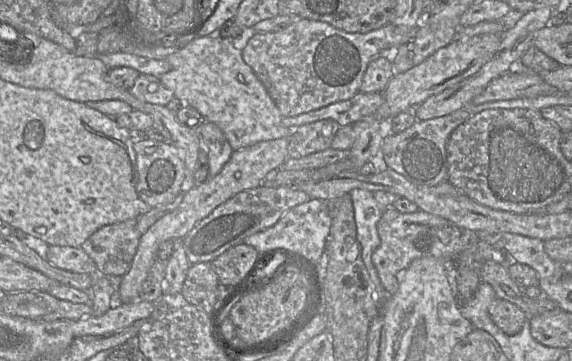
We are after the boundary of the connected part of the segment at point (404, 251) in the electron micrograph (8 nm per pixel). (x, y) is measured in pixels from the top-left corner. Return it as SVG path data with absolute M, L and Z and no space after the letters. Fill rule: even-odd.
M393 206L384 210L377 224L380 245L372 254L372 262L387 295L393 295L403 271L418 258L431 256L453 261L459 254L474 246L480 239L476 232L462 229L452 222L428 212L418 210L400 213Z

